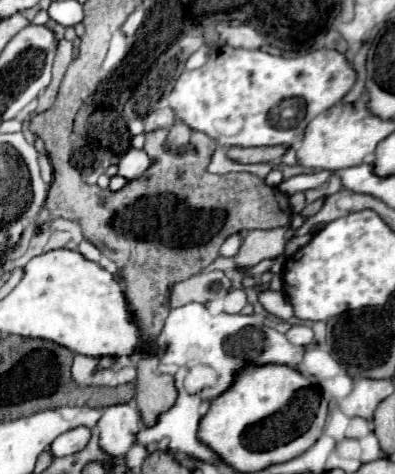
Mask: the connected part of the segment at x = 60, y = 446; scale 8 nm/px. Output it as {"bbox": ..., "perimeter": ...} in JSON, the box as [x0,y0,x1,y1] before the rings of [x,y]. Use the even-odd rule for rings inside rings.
{"bbox":[51,426,91,458],"perimeter":[[[79,426],[79,428],[73,428],[61,436],[57,436],[51,444],[51,454],[55,458],[61,458],[61,456],[69,456],[69,454],[75,454],[79,450],[85,448],[85,444],[89,442],[89,436],[91,436],[91,430],[85,428],[85,426]]]}

